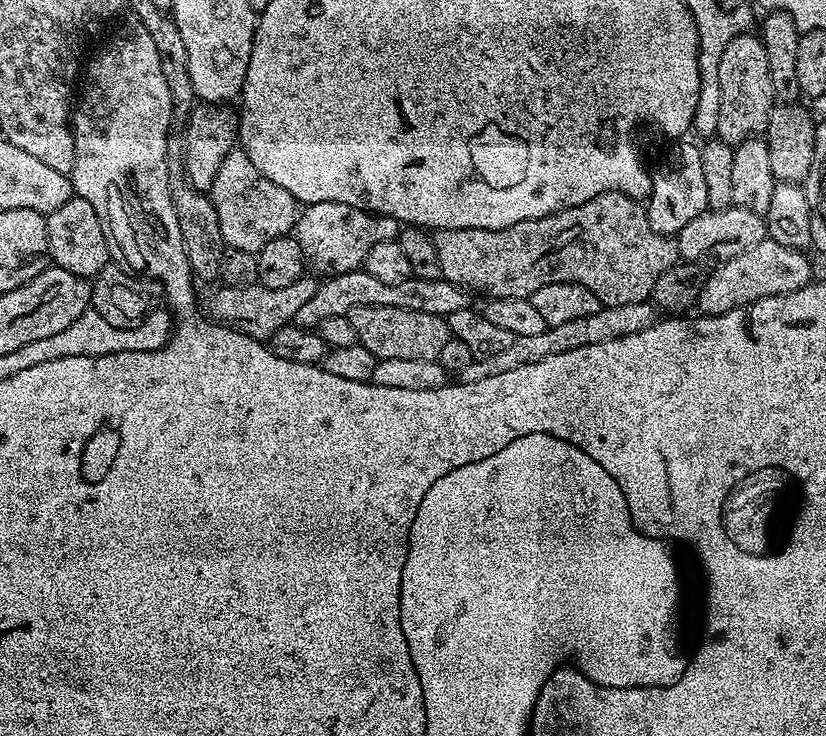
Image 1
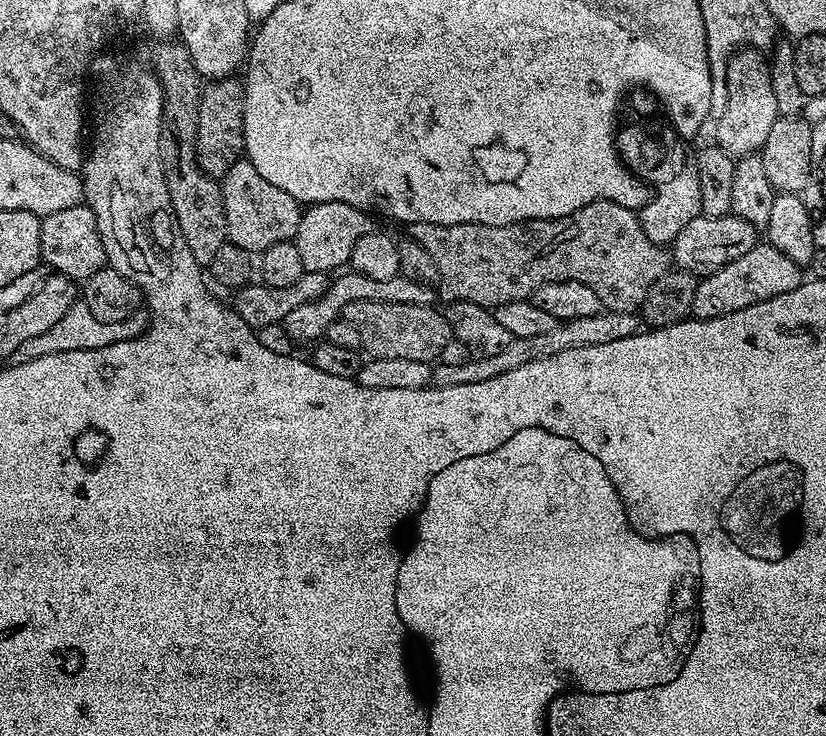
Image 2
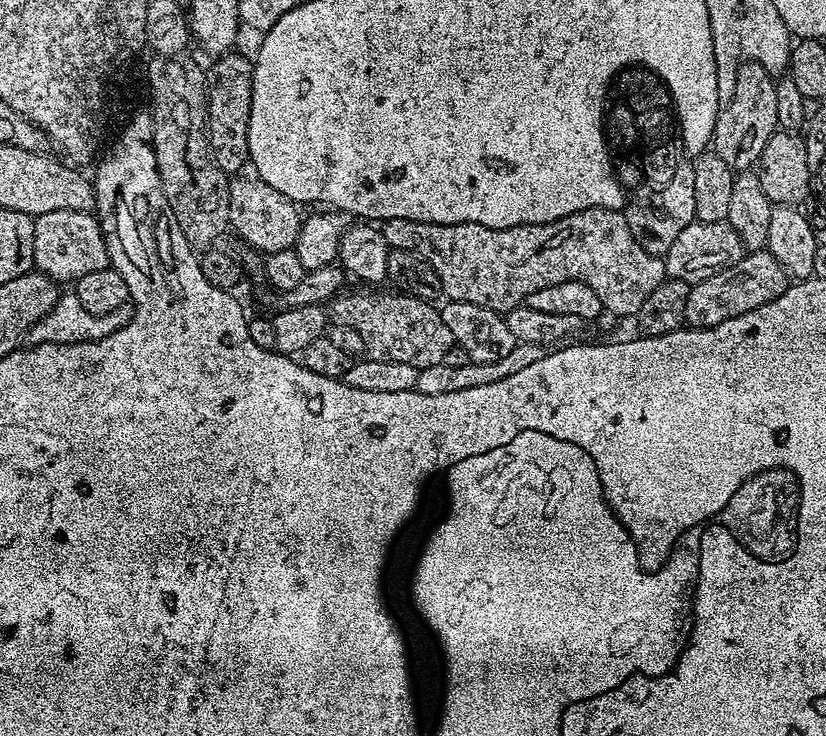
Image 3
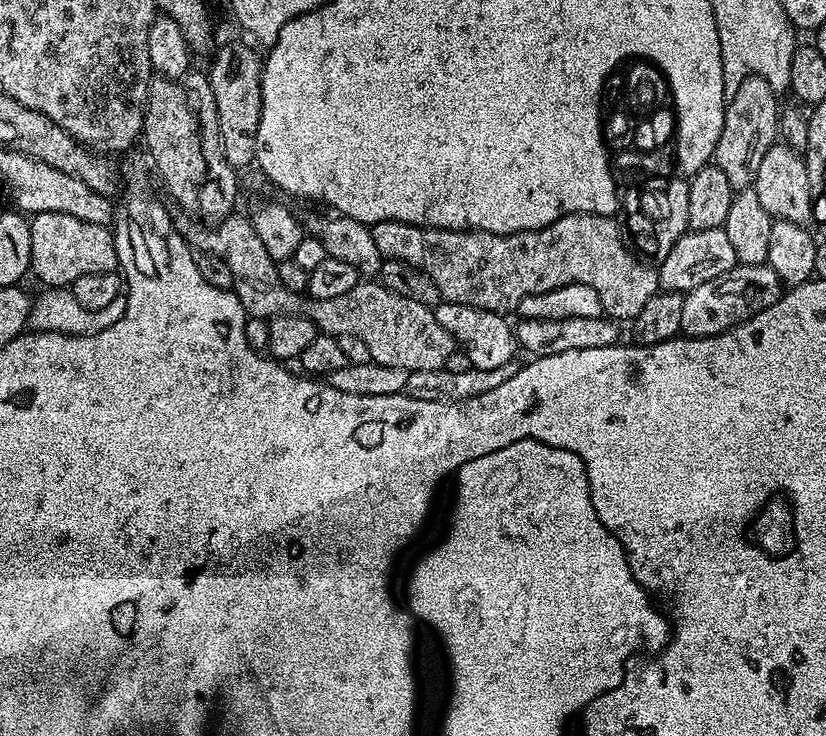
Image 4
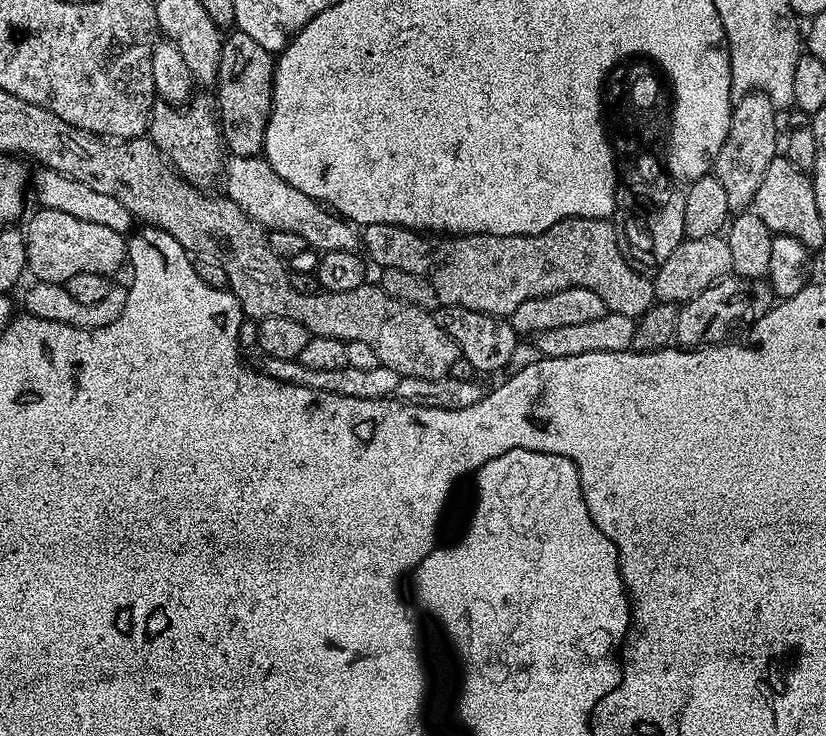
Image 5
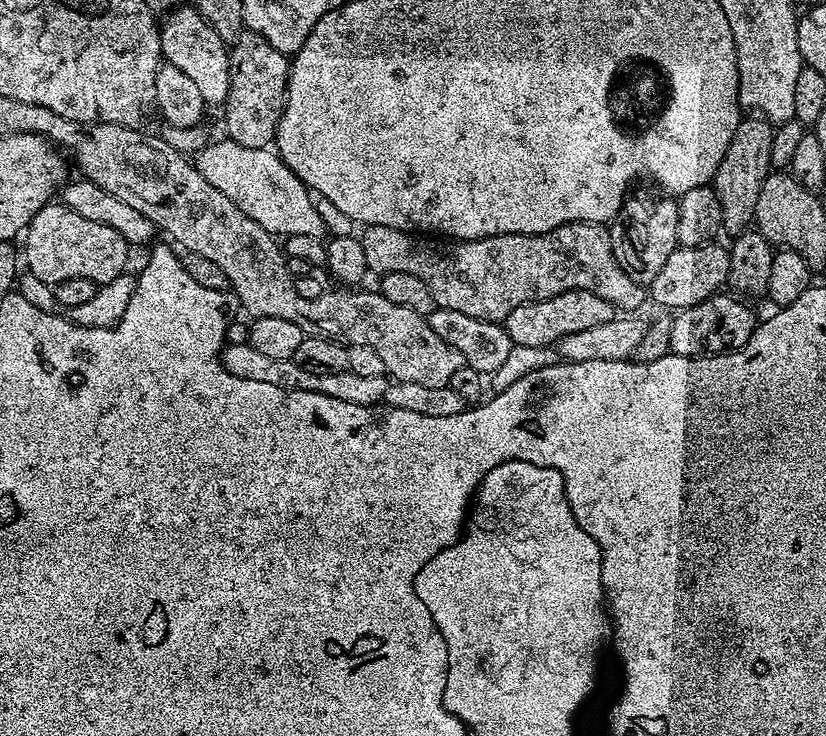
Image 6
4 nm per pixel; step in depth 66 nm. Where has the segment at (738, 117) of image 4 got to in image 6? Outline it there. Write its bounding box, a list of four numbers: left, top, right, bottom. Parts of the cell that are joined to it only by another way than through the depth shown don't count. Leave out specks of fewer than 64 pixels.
[714,114,773,234]

